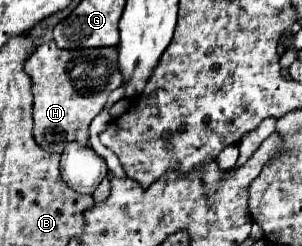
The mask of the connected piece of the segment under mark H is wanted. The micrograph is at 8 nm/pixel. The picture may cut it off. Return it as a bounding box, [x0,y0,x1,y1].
[25,42,123,152]

